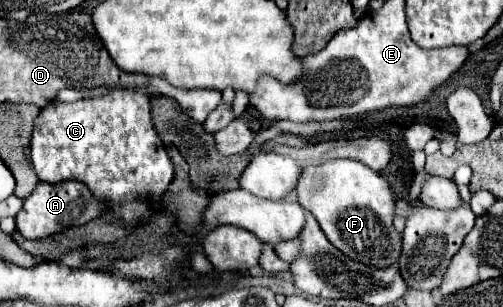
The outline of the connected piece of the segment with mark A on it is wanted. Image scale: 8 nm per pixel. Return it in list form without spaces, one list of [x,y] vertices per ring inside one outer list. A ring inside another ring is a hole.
[[[74,180],[60,182],[60,184],[38,182],[34,192],[24,200],[22,210],[16,214],[16,230],[28,240],[46,238],[46,236],[62,232],[70,226],[80,226],[80,224],[94,220],[96,216],[102,214],[100,208],[102,208],[102,204],[94,200],[90,190],[82,182],[74,182]]]

